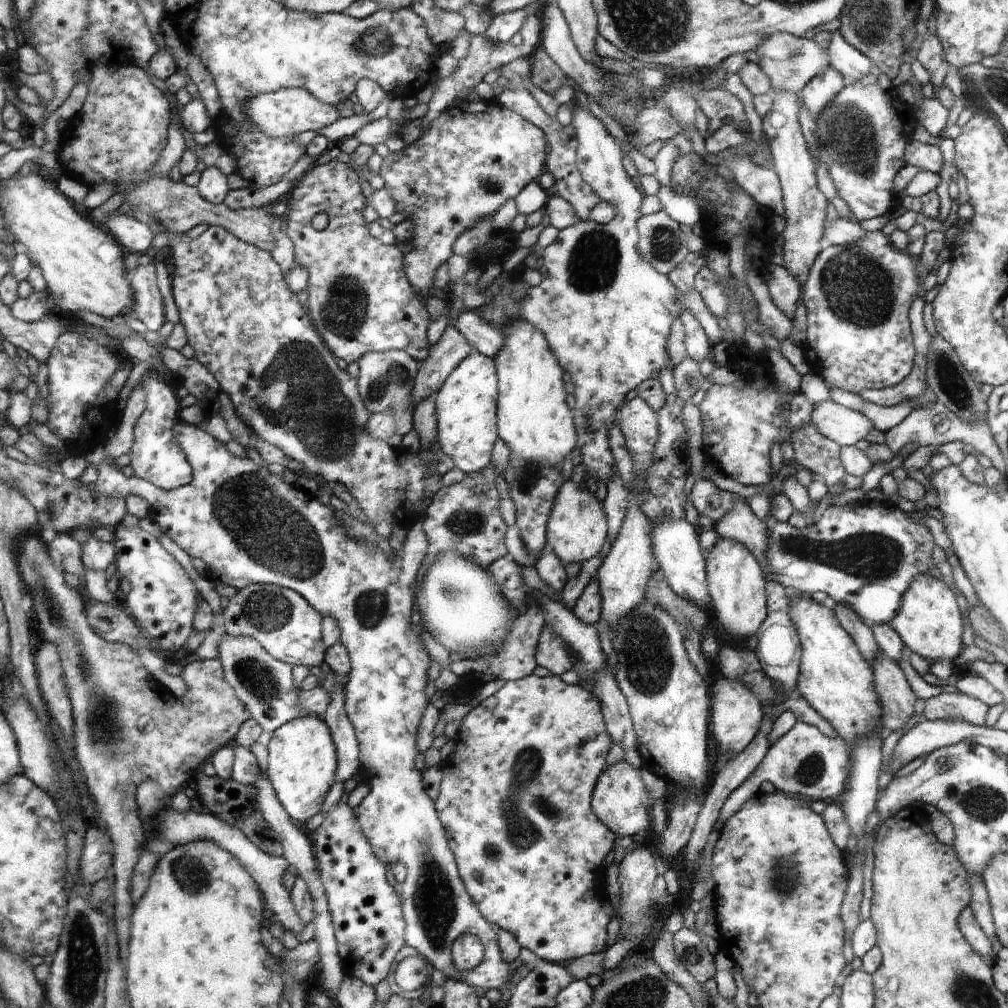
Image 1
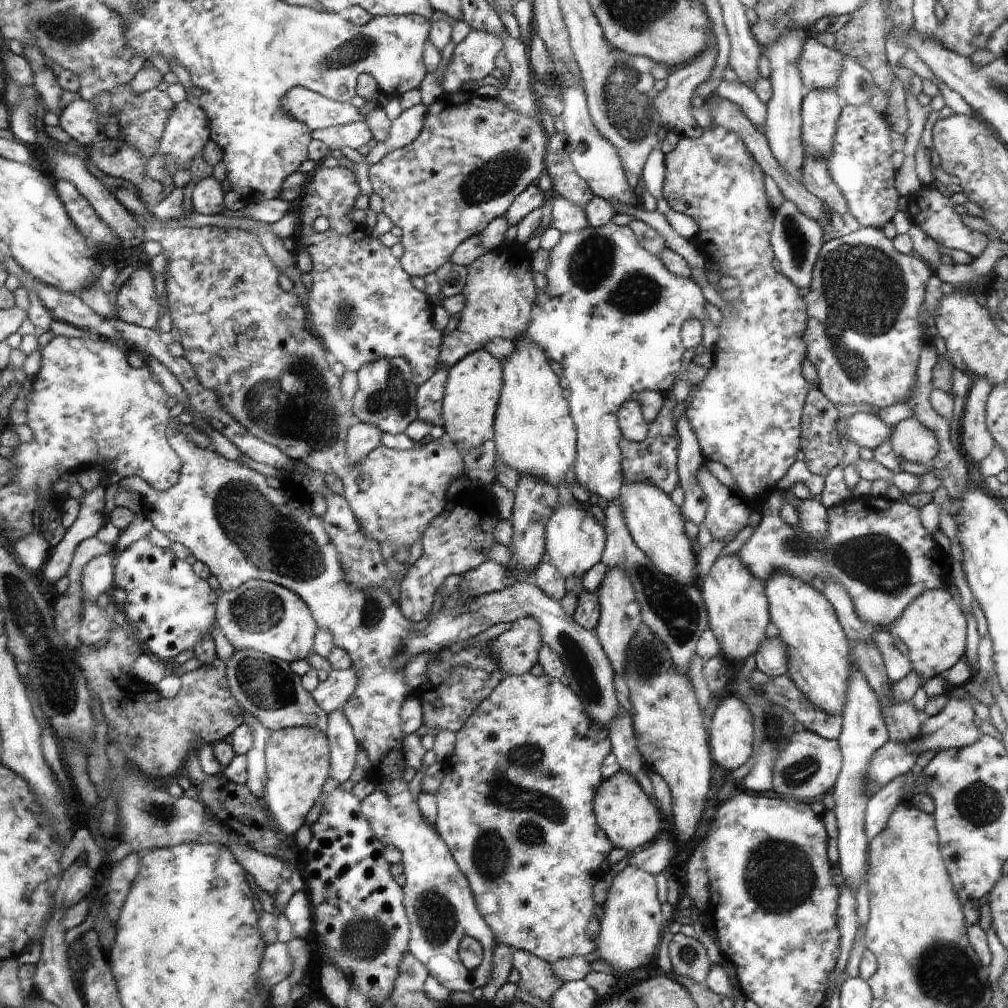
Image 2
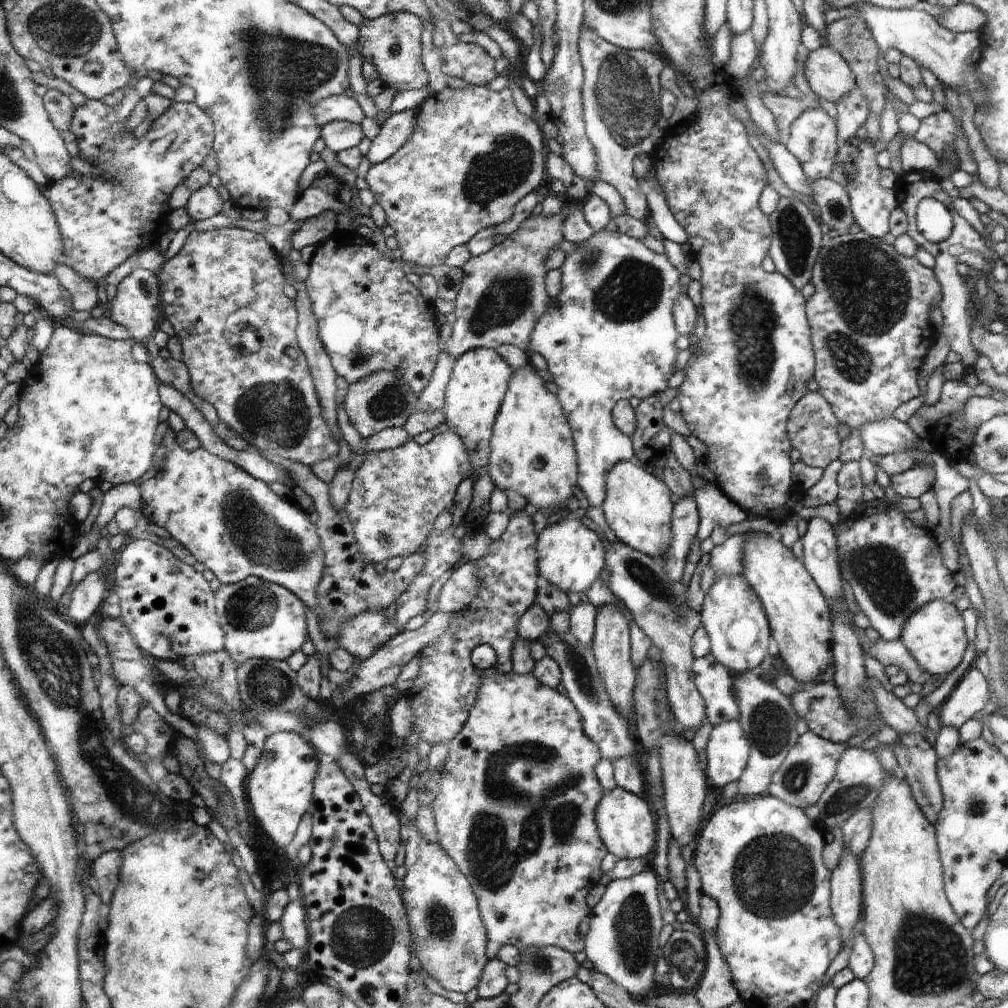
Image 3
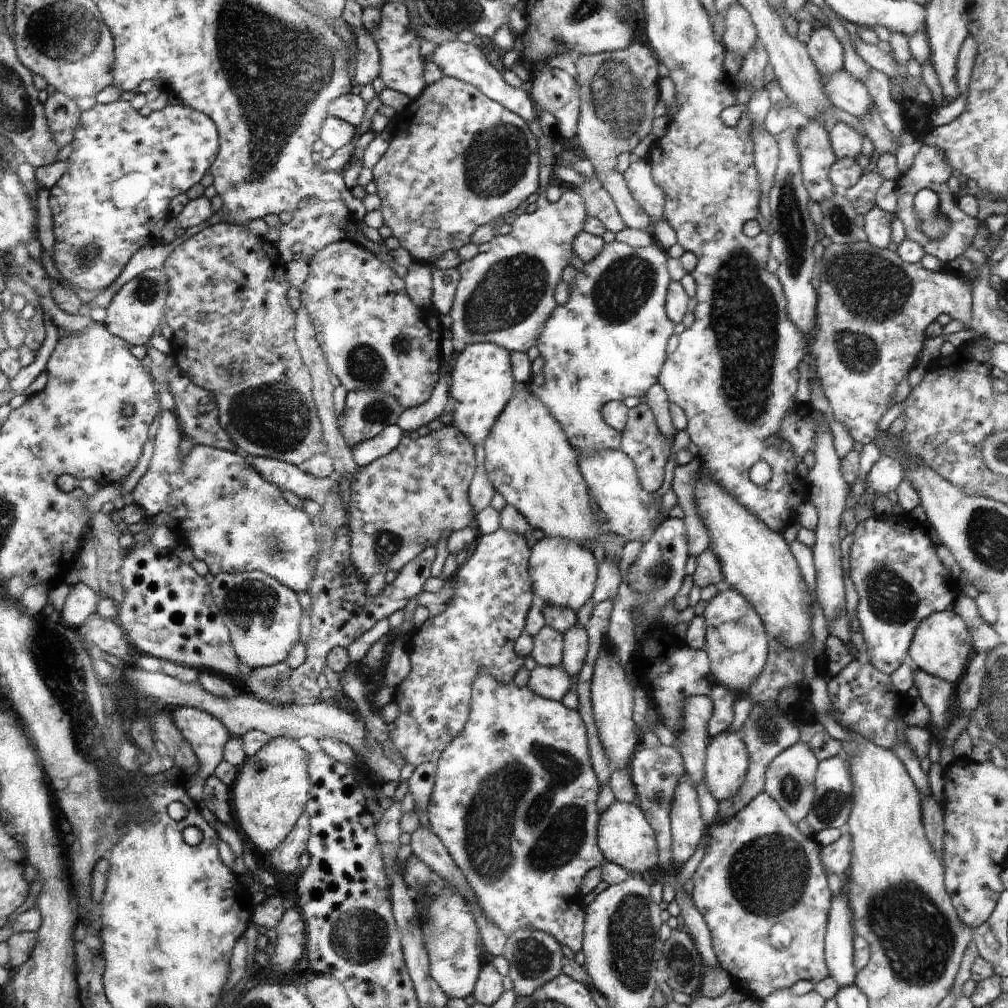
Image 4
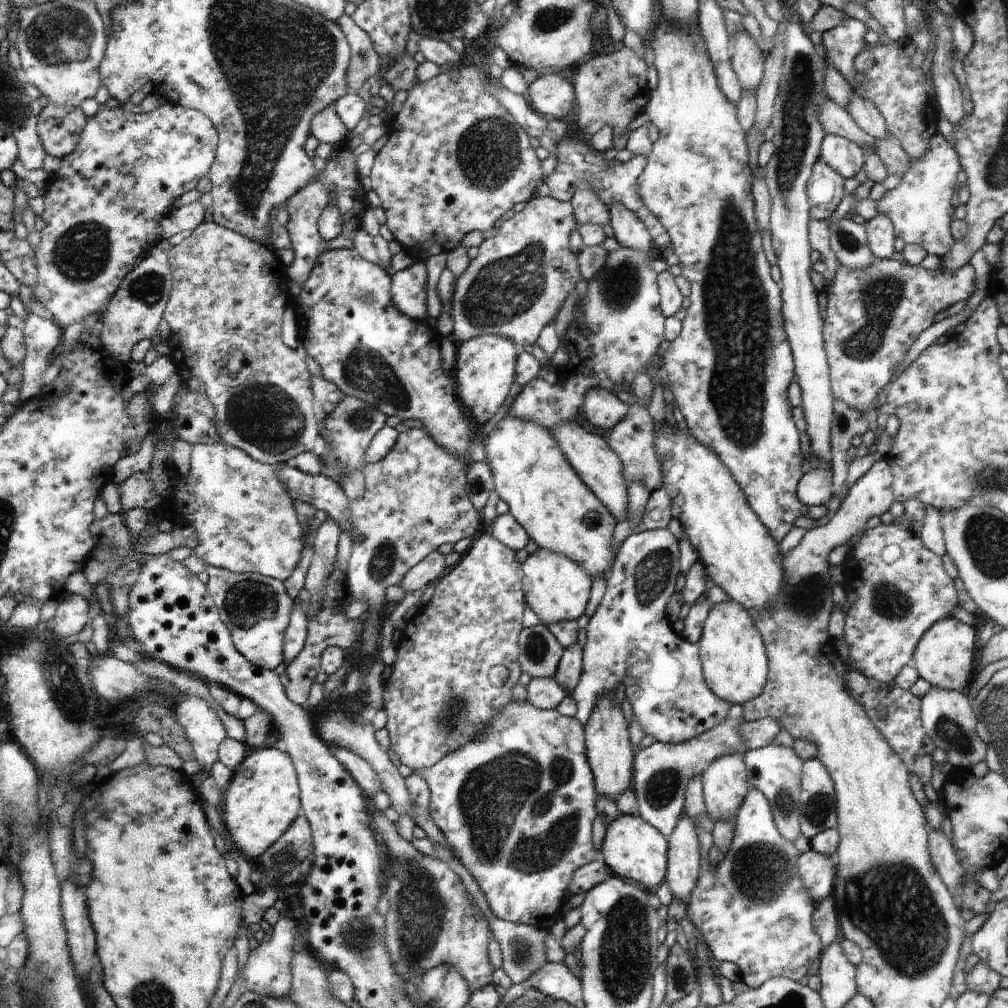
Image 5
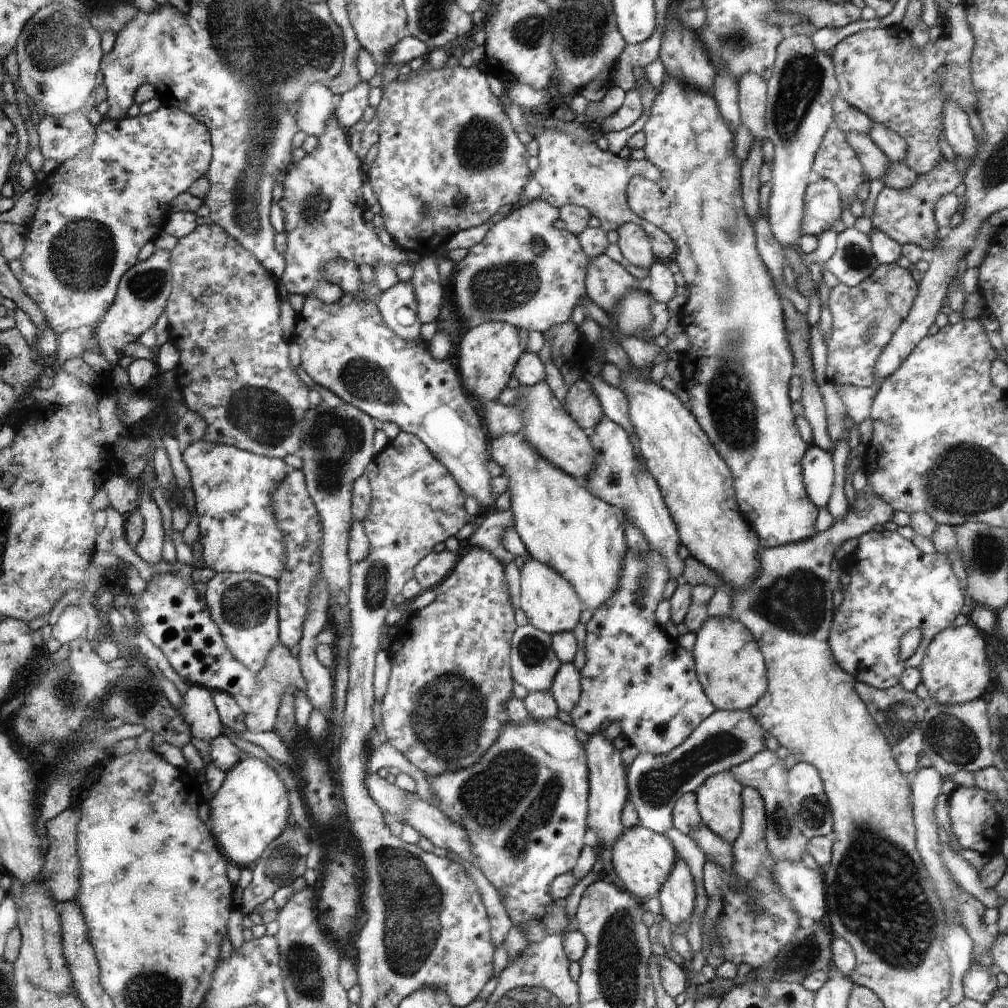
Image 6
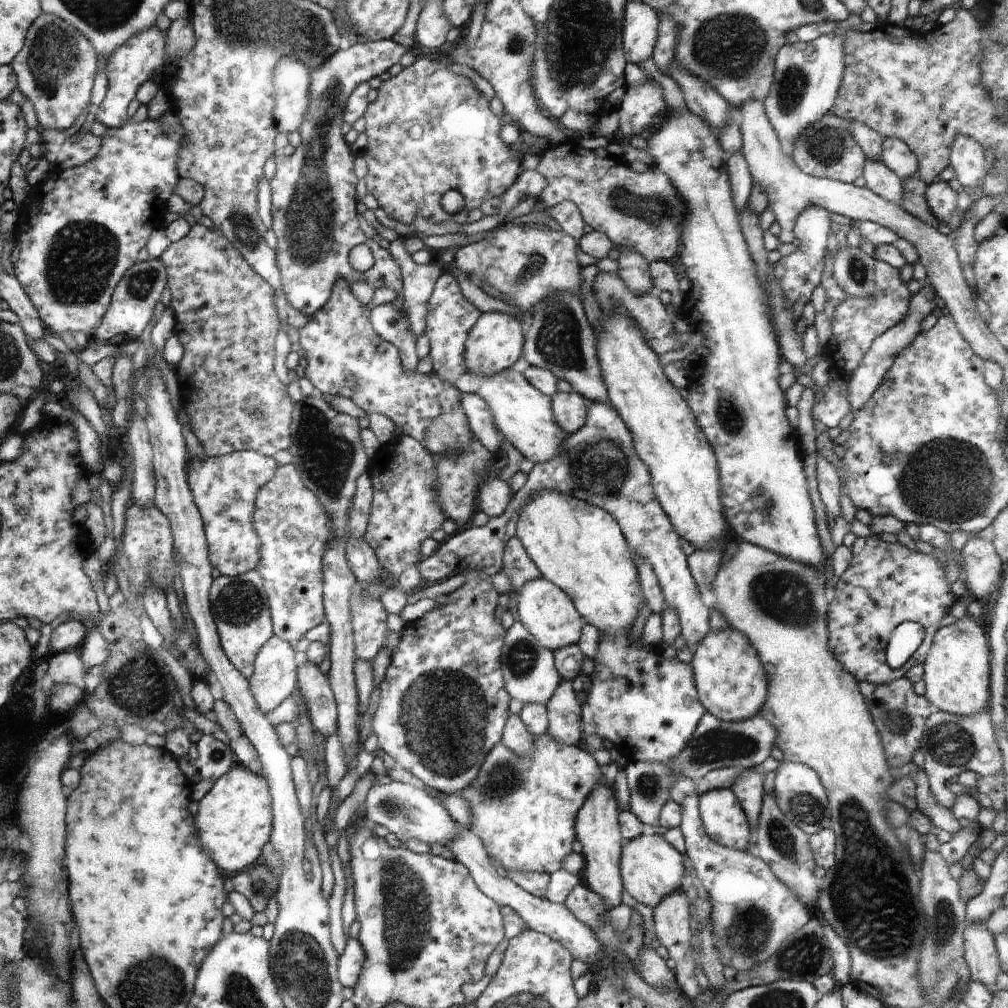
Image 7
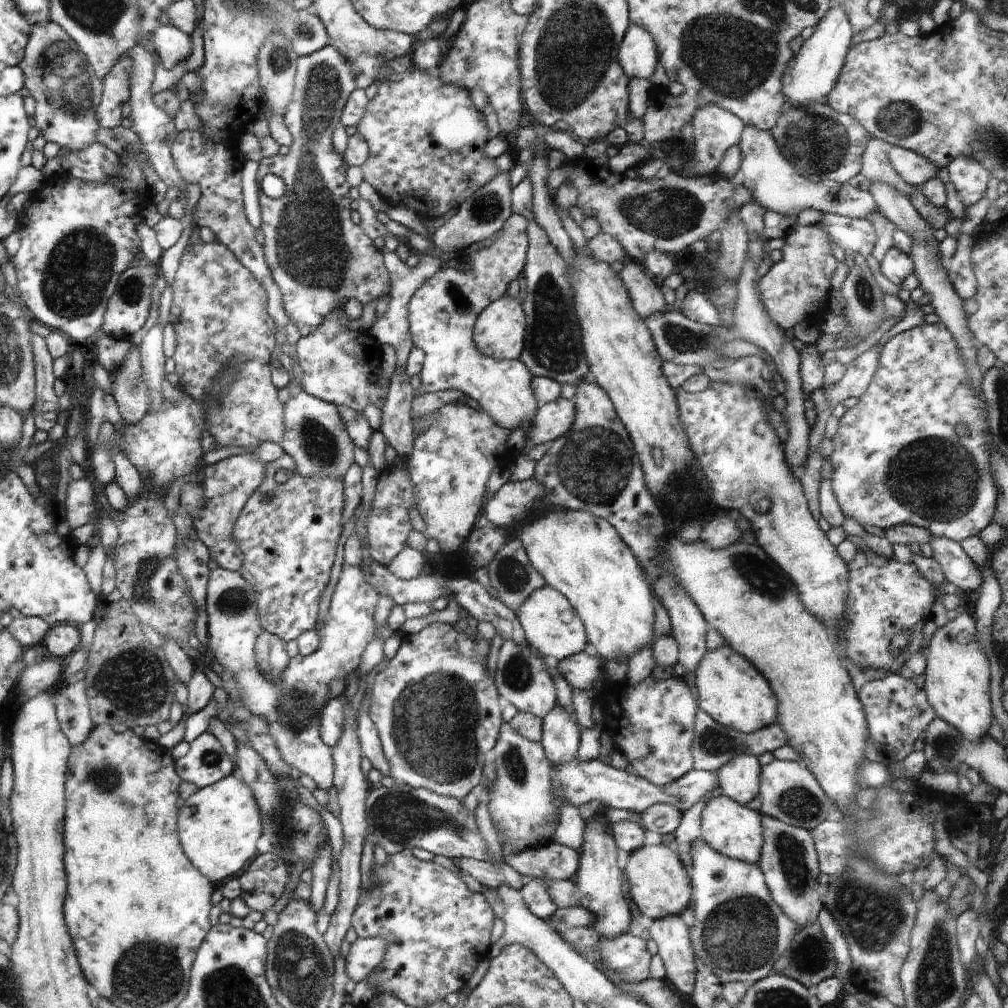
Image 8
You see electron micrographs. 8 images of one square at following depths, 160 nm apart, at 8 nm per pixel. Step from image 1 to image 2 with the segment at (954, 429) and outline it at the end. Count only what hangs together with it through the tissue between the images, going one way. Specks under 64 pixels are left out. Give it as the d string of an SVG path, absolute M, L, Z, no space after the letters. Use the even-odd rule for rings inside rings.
M976 377L965 399L966 413L961 419L961 438L965 455L968 460L980 462L995 447L995 440L985 425L985 406L987 396L992 392L993 384L989 379ZM912 416L899 422L891 430L889 441L895 456L908 462L921 462L931 466L931 460L939 451L935 432Z

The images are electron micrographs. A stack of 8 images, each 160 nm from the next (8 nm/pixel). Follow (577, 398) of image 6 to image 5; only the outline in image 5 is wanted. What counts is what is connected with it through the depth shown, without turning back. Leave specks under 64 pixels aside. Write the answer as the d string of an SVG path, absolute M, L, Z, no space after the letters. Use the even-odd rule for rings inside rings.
M593 388L585 398L584 416L594 426L612 430L627 415L629 406L606 389Z

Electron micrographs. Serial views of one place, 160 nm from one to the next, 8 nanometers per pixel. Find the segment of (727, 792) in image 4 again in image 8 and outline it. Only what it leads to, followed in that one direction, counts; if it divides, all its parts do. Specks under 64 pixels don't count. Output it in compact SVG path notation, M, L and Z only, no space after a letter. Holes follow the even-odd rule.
M726 795L710 797L701 812L701 839L706 841L716 852L733 859L758 864L763 836L760 812L755 812L738 804Z

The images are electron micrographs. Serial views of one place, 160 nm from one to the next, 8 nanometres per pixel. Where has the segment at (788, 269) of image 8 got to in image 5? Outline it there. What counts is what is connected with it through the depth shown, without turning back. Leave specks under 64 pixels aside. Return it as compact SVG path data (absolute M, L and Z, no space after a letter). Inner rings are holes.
M816 159L813 164L807 193L812 219L832 218L832 213L845 197L844 181L833 168L822 159Z

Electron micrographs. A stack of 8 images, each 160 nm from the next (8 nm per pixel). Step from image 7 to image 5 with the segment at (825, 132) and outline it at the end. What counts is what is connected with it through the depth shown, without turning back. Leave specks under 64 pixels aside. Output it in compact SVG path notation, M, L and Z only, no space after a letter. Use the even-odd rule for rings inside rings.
M830 133L822 139L819 158L847 179L856 176L864 166L865 151L858 143Z

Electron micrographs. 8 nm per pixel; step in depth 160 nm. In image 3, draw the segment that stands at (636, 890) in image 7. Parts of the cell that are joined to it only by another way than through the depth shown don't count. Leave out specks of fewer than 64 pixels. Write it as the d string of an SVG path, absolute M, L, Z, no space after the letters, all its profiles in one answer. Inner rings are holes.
M616 785L606 793L602 808L598 808L598 828L602 828L602 840L606 848L620 859L635 859L650 854L656 844L656 824L650 804L637 794Z

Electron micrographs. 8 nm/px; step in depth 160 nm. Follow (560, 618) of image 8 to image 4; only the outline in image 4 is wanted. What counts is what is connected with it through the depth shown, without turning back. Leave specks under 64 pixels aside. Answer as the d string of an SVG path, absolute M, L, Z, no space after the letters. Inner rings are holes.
M545 535L534 544L533 554L529 556L529 575L539 603L569 608L576 612L593 596L596 562L592 551L580 543Z

